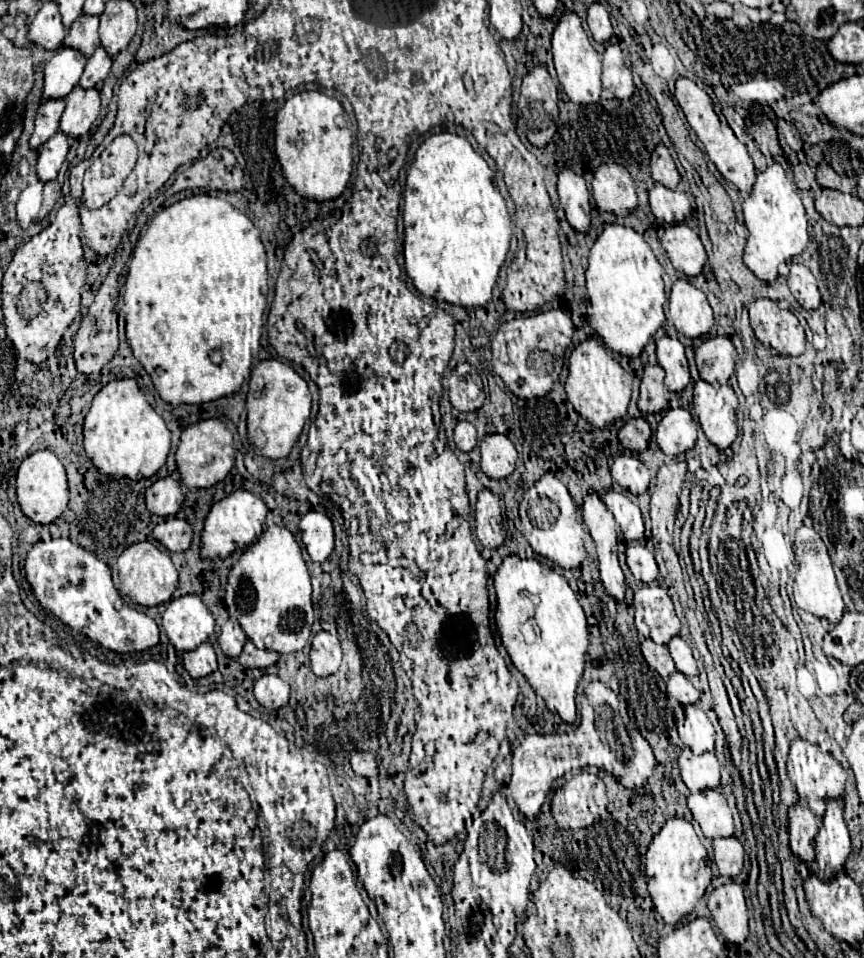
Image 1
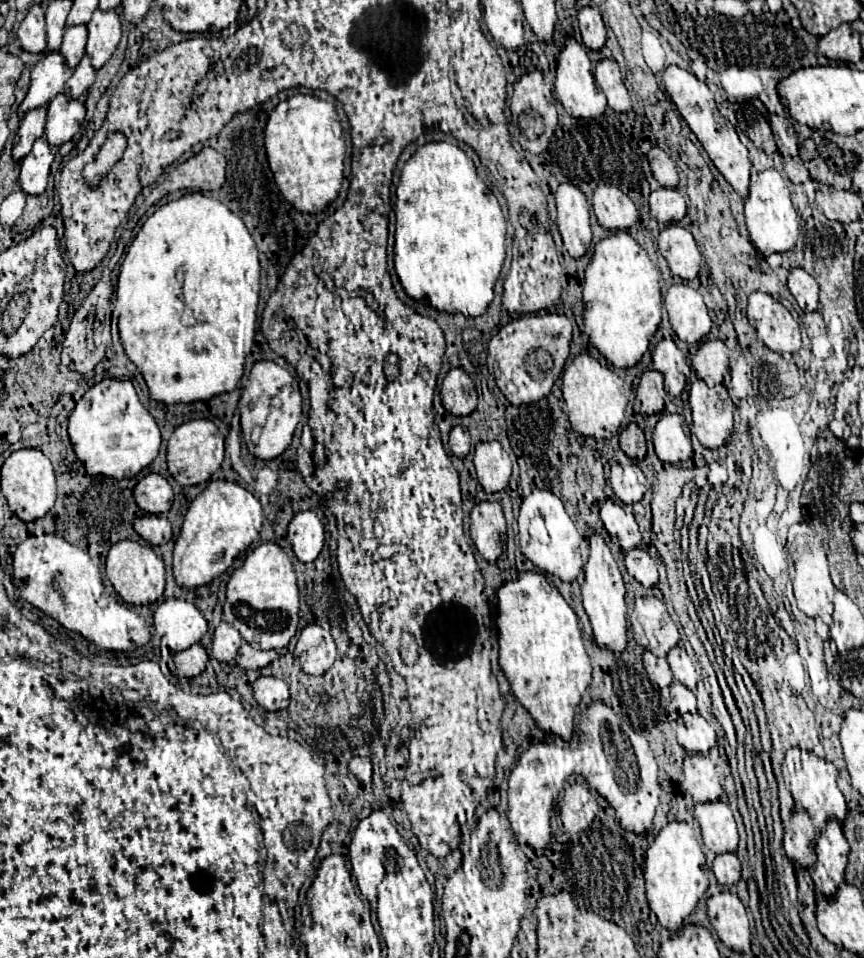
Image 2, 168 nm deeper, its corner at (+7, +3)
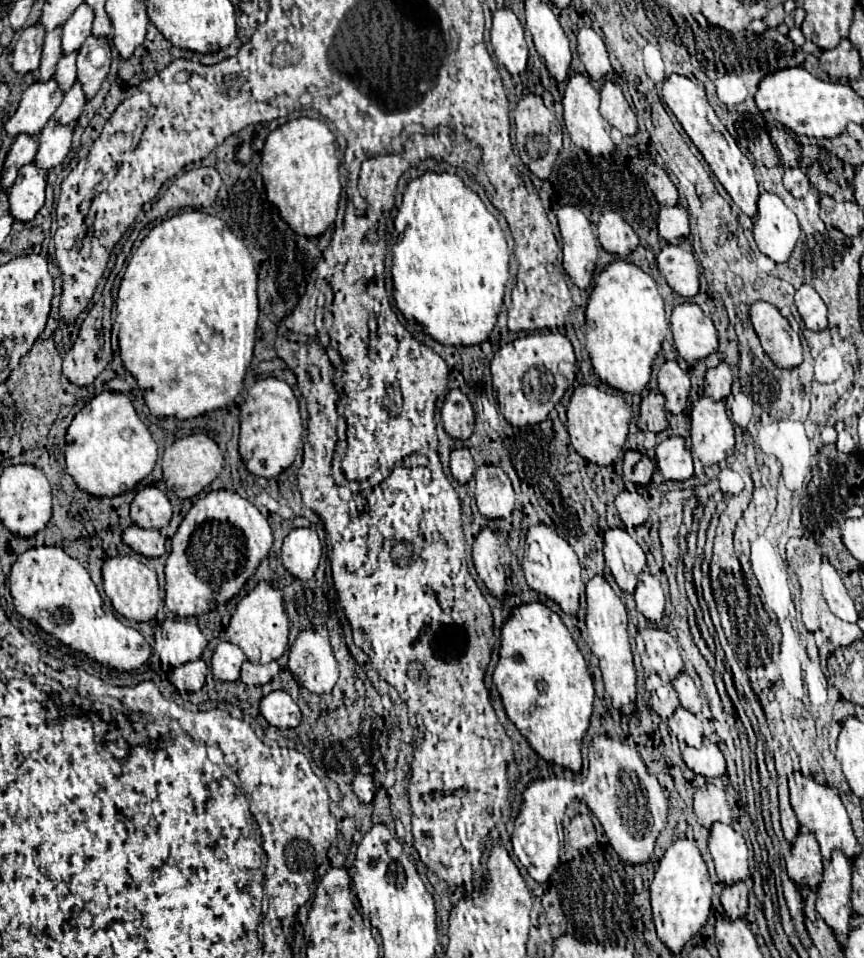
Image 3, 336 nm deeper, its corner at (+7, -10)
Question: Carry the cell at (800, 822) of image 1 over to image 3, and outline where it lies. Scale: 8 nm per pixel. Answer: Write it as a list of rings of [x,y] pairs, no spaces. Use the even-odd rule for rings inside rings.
[[[799,833],[793,847],[791,855],[787,857],[787,875],[791,881],[797,885],[809,885],[813,891],[817,889],[821,881],[821,853],[819,853],[819,843],[815,841],[813,833]]]

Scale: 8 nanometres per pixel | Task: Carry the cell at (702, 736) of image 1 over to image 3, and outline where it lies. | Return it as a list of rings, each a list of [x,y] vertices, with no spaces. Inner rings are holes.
[[[707,737],[703,739],[703,745],[699,749],[689,747],[689,745],[683,745],[681,757],[683,757],[685,765],[693,773],[697,773],[697,775],[703,775],[703,777],[719,777],[719,775],[725,775],[725,759],[723,759],[723,753]]]

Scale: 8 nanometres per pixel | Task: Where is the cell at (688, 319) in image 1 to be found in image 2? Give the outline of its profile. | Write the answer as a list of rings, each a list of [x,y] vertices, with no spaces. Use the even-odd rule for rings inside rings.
[[[675,284],[665,294],[669,322],[679,340],[693,344],[701,342],[711,330],[711,318],[703,296],[687,284]]]

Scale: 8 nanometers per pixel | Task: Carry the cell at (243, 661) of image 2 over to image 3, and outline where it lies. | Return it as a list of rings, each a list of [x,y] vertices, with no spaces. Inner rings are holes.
[[[245,661],[243,667],[241,667],[241,677],[239,679],[245,685],[263,685],[263,683],[269,683],[277,675],[279,675],[277,661],[267,663],[267,665],[253,665],[253,663]]]

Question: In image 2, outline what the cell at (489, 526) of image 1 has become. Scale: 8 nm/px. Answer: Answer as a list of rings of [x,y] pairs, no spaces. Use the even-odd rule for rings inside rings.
[[[479,502],[471,512],[471,540],[483,560],[495,562],[503,552],[507,523],[498,504]]]

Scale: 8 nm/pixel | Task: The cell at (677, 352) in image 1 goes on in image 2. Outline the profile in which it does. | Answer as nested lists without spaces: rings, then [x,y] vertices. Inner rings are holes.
[[[661,340],[653,350],[653,368],[665,376],[665,390],[679,396],[687,384],[687,358],[673,340]]]

